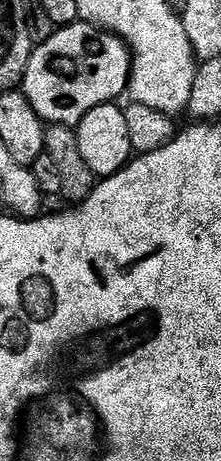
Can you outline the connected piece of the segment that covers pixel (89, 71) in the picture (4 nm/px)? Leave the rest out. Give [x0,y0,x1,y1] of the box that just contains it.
[21,22,131,125]

